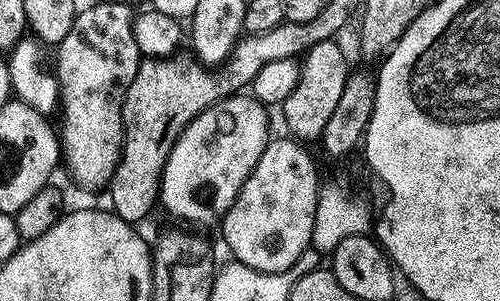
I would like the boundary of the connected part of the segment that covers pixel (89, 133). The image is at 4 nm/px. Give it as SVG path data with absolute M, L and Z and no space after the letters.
M81 21L73 22L71 33L67 33L67 37L63 37L63 41L56 44L55 51L57 51L55 74L61 84L59 105L63 111L65 109L64 154L67 159L69 157L69 167L79 182L87 187L104 188L115 173L117 161L121 156L121 110L127 89L131 81L135 81L135 73L141 63L129 63L131 55L125 55L125 51L119 55L111 53L109 47L107 51L101 51L101 47L85 47L85 41L81 41Z

